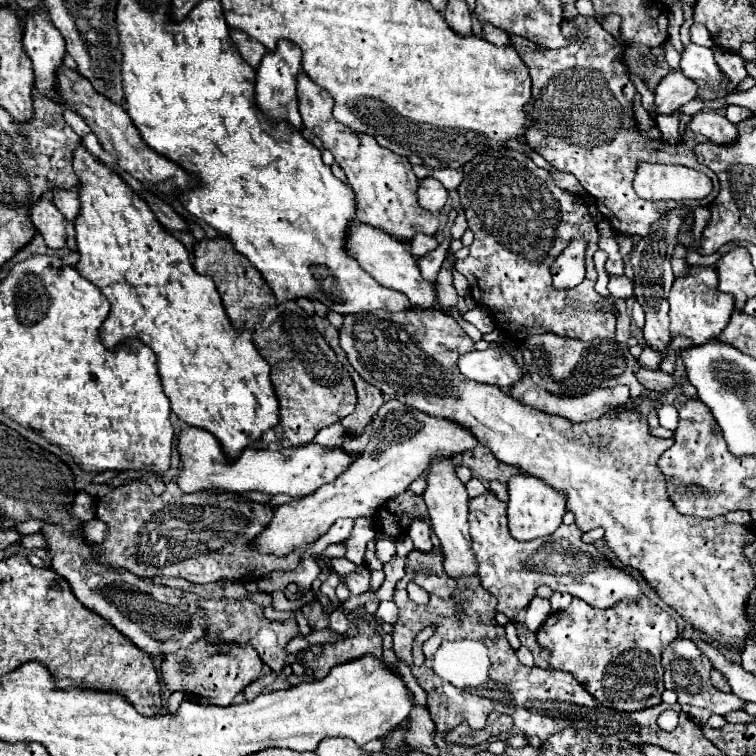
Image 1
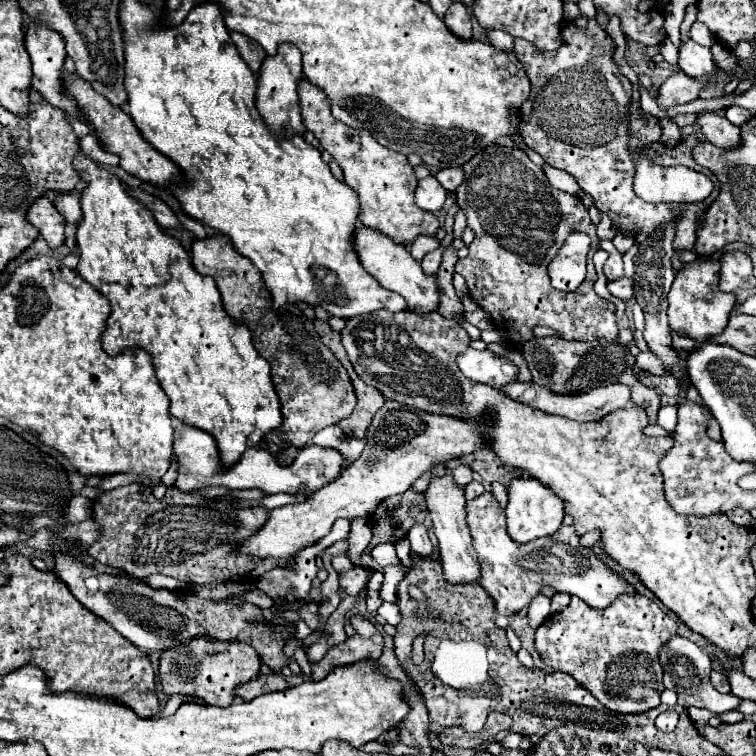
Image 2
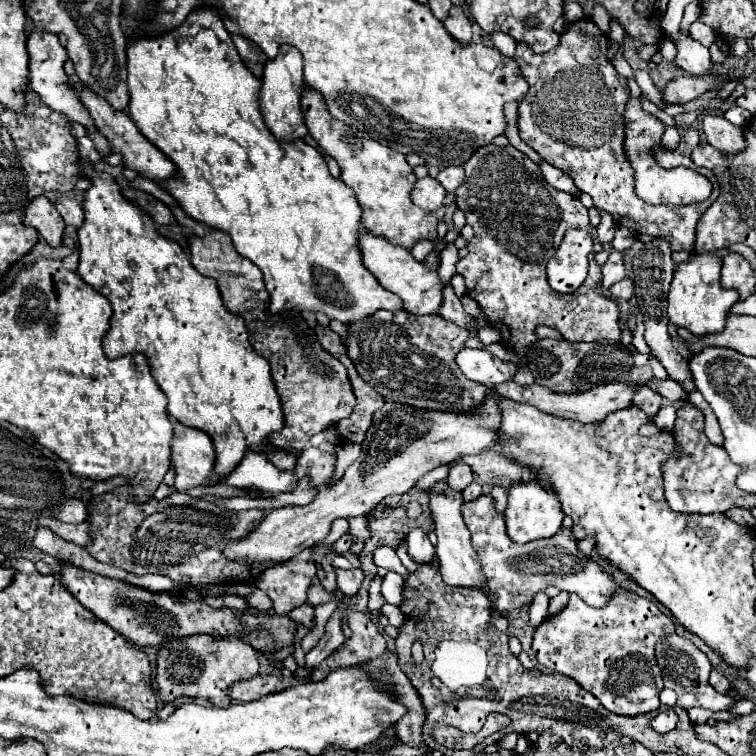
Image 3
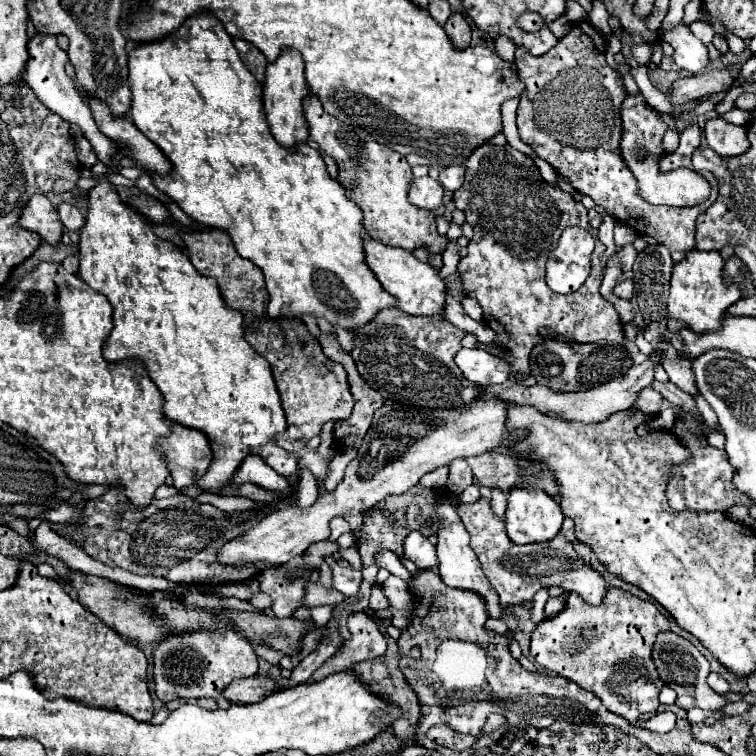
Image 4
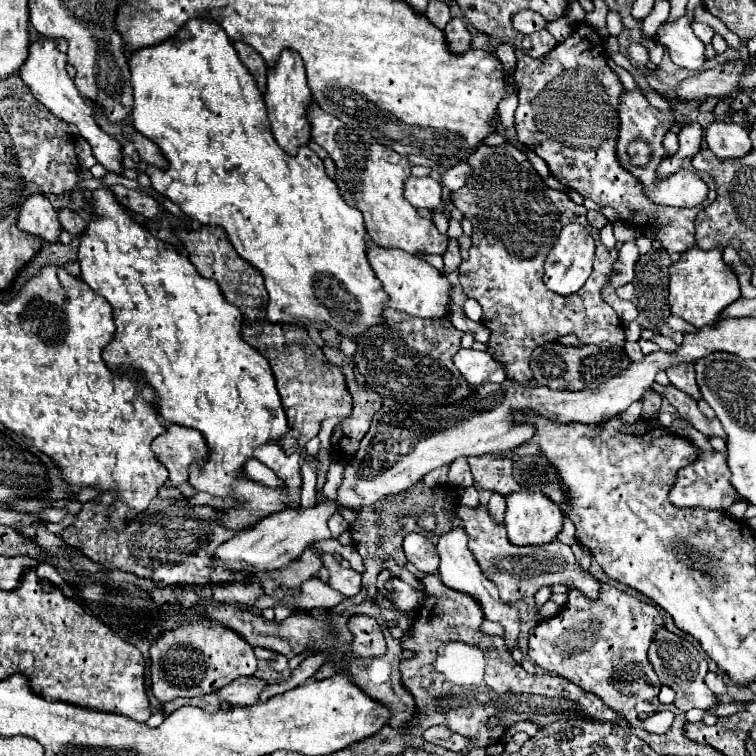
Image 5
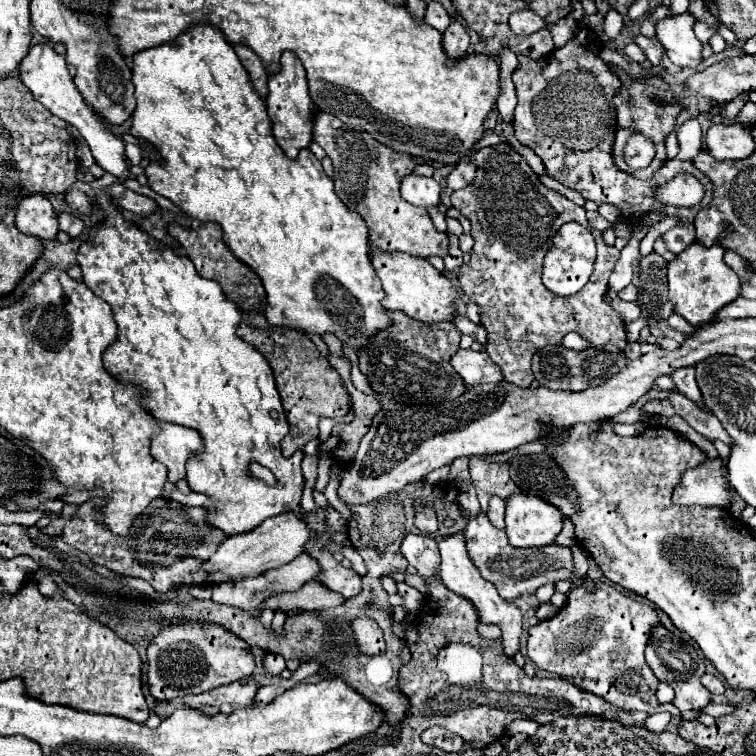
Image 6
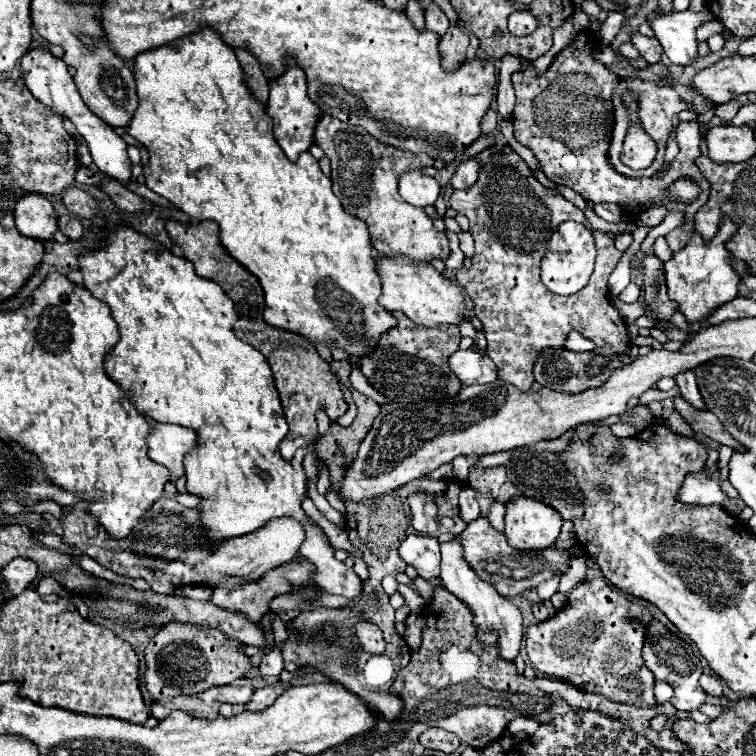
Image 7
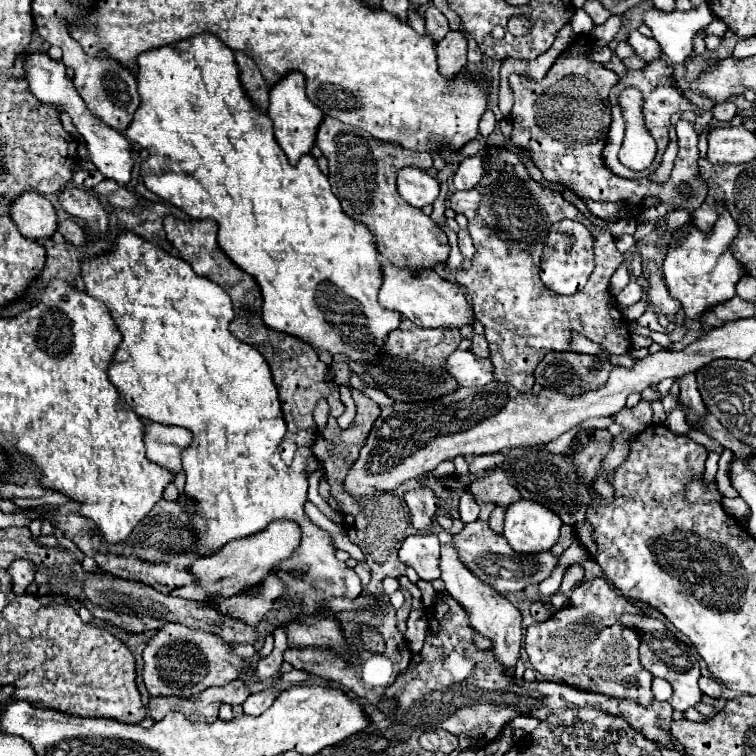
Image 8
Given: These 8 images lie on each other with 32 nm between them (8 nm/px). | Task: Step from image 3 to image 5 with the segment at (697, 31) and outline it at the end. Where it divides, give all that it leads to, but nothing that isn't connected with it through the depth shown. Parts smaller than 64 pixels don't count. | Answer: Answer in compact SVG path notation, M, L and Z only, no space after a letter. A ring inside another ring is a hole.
M694 22L692 24L694 34L706 45L709 44L715 34L714 30L703 22Z

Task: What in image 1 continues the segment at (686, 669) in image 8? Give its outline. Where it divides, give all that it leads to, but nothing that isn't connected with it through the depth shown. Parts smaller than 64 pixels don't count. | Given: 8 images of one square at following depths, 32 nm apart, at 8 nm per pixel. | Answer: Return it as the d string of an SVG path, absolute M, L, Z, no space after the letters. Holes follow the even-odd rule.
M676 638L662 650L662 668L664 668L664 686L666 690L674 690L678 694L680 704L690 704L698 708L708 708L712 714L728 714L732 710L740 710L744 706L744 700L740 700L734 694L722 694L710 684L710 660L698 650L698 646L692 640Z

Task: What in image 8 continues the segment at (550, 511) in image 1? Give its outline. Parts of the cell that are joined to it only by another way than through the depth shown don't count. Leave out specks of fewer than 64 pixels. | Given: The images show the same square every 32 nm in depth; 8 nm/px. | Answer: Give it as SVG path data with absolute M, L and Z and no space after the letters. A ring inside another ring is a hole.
M518 500L506 510L504 538L518 554L550 550L560 536L560 518L532 500Z

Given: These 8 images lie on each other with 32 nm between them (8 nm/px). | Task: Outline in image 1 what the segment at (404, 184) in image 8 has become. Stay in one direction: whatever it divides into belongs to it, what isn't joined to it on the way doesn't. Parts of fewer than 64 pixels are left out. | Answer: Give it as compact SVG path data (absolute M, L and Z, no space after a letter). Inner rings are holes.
M424 178L420 180L420 186L418 186L418 204L424 208L424 210L430 210L430 212L438 212L442 210L442 206L446 204L448 200L448 190L434 178Z

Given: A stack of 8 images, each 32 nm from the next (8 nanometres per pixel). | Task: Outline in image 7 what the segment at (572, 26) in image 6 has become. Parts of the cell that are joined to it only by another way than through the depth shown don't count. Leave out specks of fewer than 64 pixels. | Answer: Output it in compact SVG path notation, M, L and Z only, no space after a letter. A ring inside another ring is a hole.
M566 20L554 34L556 34L556 36L554 36L554 44L552 44L552 48L542 56L542 62L540 62L540 60L532 62L532 66L534 66L534 70L536 70L538 74L540 74L540 72L546 72L548 66L552 64L552 58L554 58L560 50L564 50L564 48L576 38L576 32L574 32L574 28L572 28L572 20Z

